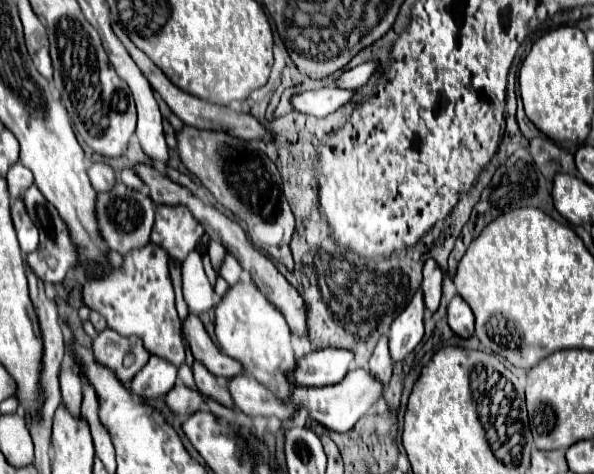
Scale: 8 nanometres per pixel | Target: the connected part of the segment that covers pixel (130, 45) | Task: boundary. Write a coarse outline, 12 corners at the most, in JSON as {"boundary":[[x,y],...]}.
{"boundary":[[113,23],[151,87],[183,123],[267,141],[253,115],[181,91]]}

